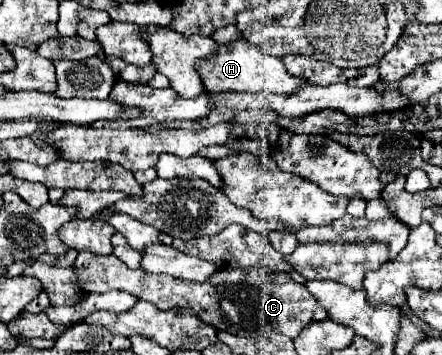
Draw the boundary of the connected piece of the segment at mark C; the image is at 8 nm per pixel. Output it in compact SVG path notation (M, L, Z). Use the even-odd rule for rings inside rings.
M79 252L75 260L77 282L85 292L109 292L125 290L139 300L151 302L161 310L171 310L177 306L189 306L205 324L217 330L239 334L247 338L257 338L269 332L281 332L295 338L305 326L317 320L327 320L327 310L303 288L303 284L293 282L285 272L267 272L265 268L235 268L217 270L203 284L177 280L165 274L149 274L143 270L131 270L117 256L99 256L93 252ZM223 302L223 310L221 310Z

